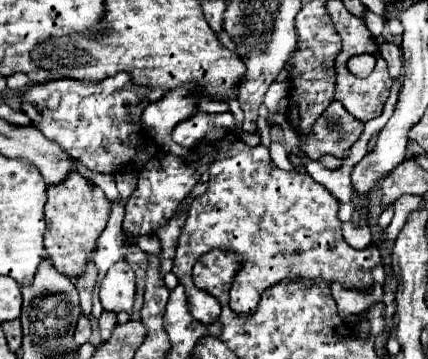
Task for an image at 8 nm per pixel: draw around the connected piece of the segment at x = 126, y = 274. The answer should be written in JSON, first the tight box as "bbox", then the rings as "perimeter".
{"bbox":[99,260,135,314],"perimeter":[[[121,260],[109,268],[105,274],[101,286],[99,286],[99,298],[103,304],[103,310],[107,312],[127,312],[131,314],[133,298],[135,298],[135,274],[129,266],[129,262]]]}

